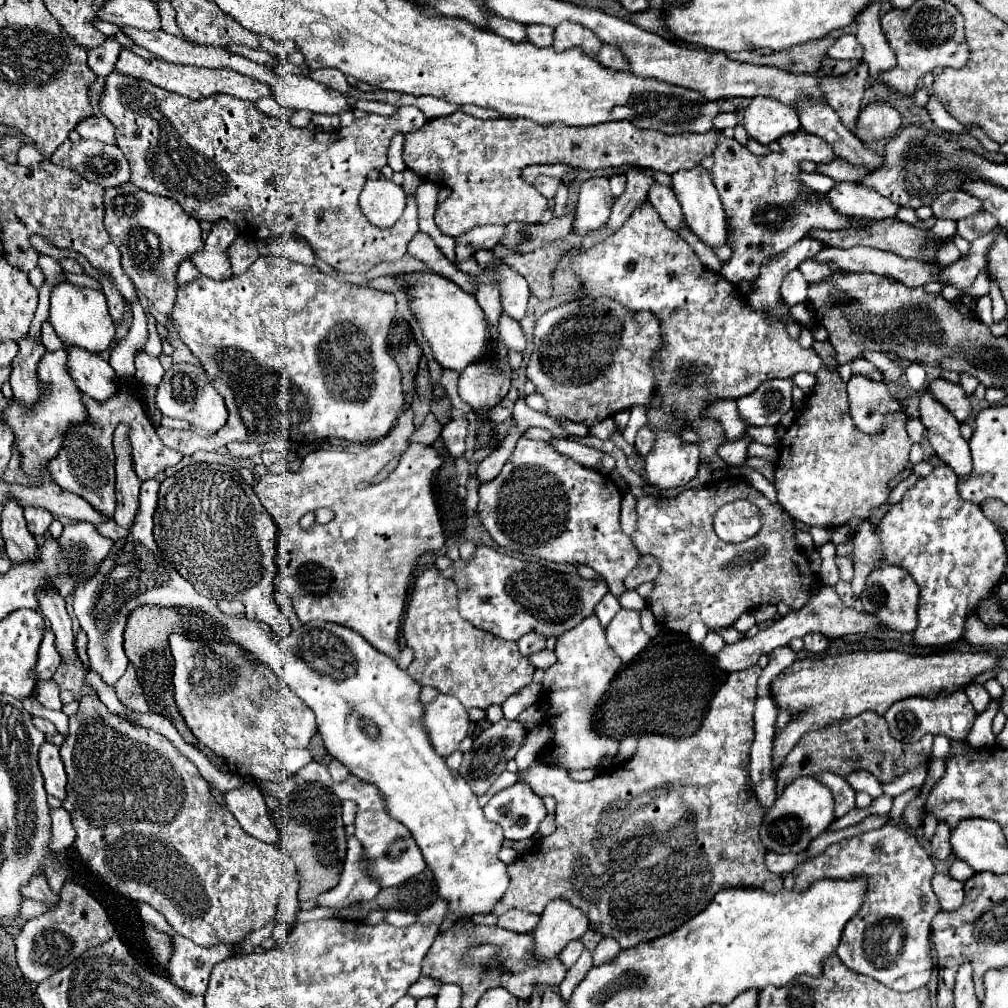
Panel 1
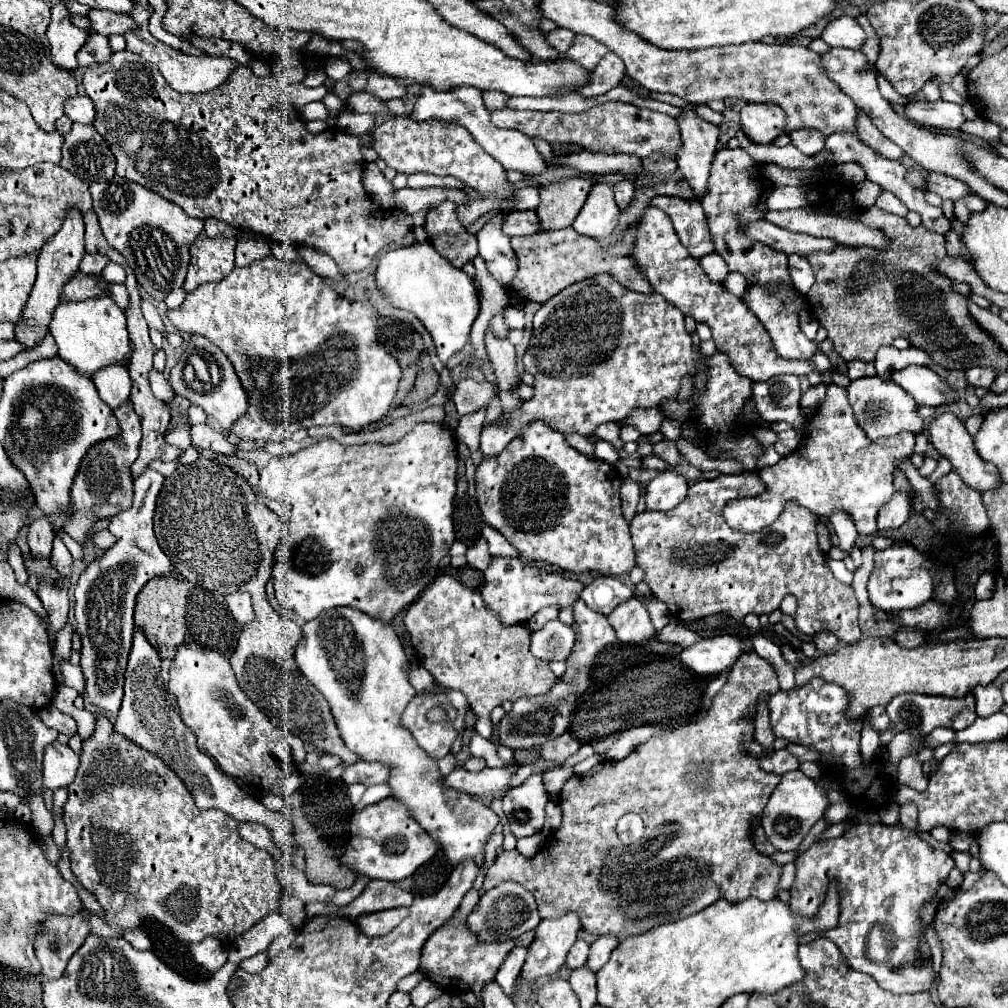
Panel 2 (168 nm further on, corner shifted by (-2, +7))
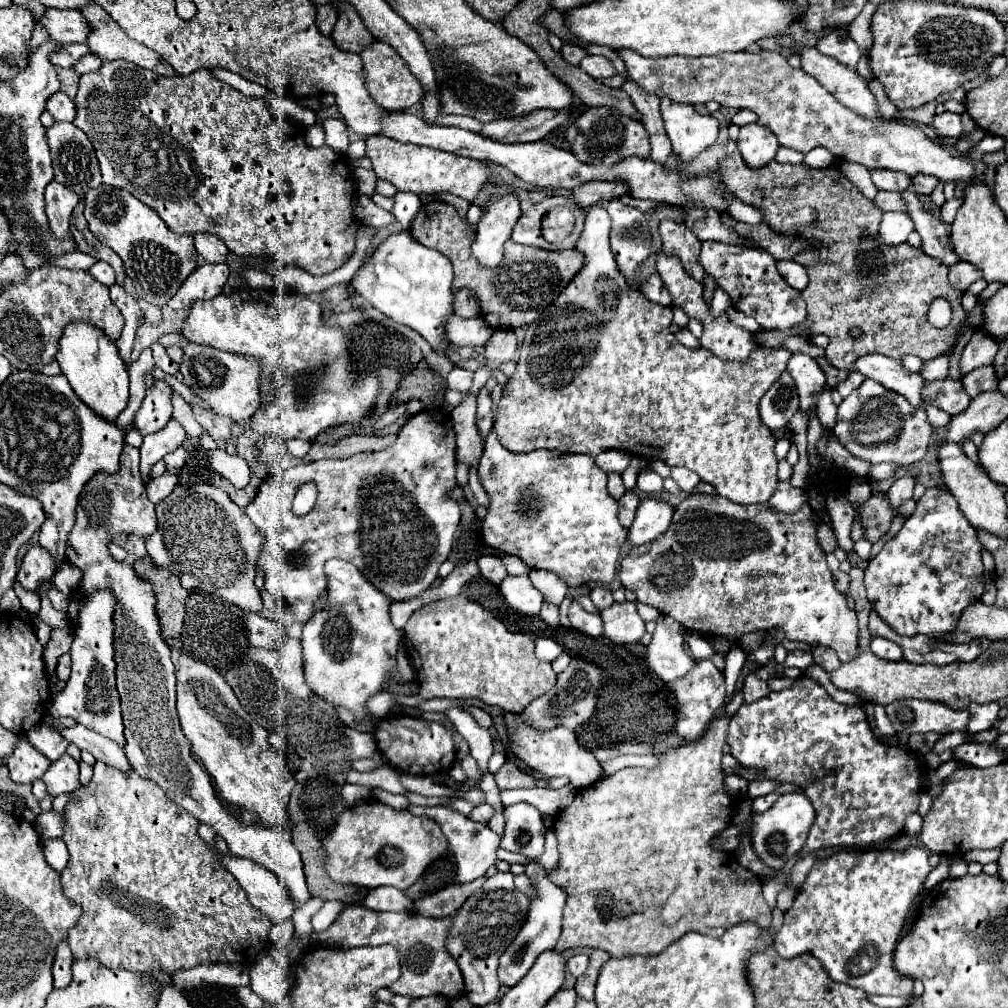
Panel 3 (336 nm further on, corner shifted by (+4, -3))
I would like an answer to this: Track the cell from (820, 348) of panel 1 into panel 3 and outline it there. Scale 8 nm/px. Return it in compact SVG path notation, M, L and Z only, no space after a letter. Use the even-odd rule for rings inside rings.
M818 358L816 362L818 362L818 366L822 368L822 372L826 374L826 382L828 382L828 386L830 386L830 388L836 388L836 386L838 386L842 380L846 380L848 372L832 368L832 366L830 366L830 362L828 362L826 358Z

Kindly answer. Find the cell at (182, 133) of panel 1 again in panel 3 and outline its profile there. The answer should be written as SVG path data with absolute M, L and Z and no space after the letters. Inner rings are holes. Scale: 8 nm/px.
M106 60L96 72L84 74L78 82L78 92L74 98L76 104L76 118L74 124L86 132L90 142L94 144L96 158L100 162L100 172L102 172L102 182L122 188L130 194L134 194L138 200L148 204L152 210L158 212L158 216L166 222L166 226L176 232L176 234L196 234L196 232L208 232L224 240L224 244L240 254L240 256L268 256L278 264L285 266L300 266L312 276L322 276L328 274L342 264L346 264L352 254L356 252L356 232L358 232L358 222L354 220L352 204L354 204L354 186L352 186L352 168L348 162L336 154L330 146L320 146L320 148L310 148L304 142L304 132L300 124L294 120L278 120L274 114L270 114L268 104L260 98L248 98L242 92L234 90L230 84L214 78L208 70L196 70L188 76L180 78L160 78L158 74L152 74L132 62L126 60Z

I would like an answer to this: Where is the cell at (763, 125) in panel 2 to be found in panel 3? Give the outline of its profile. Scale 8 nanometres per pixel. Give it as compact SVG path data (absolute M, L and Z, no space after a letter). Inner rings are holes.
M746 124L740 128L738 150L750 168L766 166L776 156L778 146L780 144L772 134L772 130L760 124Z

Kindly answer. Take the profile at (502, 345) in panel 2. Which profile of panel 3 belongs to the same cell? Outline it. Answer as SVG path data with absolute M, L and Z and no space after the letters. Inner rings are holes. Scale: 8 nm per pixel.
M454 314L448 320L446 332L448 332L448 340L454 346L472 346L472 348L478 348L478 346L486 346L496 330L488 328L488 324L484 322L482 316L466 320L466 318Z

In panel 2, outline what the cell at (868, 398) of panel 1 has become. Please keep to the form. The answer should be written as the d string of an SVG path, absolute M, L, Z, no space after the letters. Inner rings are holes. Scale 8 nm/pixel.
M880 376L860 378L850 382L846 390L848 390L848 402L854 410L854 418L870 440L876 442L880 438L890 438L900 432L912 432L912 434L924 432L924 418L918 416L914 398L892 380L882 380Z

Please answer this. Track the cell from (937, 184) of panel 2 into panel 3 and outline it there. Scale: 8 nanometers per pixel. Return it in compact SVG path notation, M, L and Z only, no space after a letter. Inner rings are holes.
M918 174L918 176L912 180L914 192L916 192L916 194L922 194L922 196L930 196L932 190L936 188L936 184L938 184L936 178L928 178L928 176L922 176L922 174Z

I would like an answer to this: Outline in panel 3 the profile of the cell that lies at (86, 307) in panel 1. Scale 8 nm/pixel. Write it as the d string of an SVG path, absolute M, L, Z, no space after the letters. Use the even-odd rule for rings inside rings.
M70 322L66 324L60 336L56 360L60 364L62 374L68 378L72 390L80 396L80 400L84 400L96 414L114 422L118 414L126 408L130 396L128 366L122 360L116 342L110 340L98 326L90 322Z

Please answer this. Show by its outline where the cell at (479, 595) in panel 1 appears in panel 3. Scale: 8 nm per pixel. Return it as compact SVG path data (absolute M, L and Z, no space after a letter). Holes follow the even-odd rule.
M506 576L498 588L512 612L522 616L538 616L542 608L542 594L530 584L528 576Z

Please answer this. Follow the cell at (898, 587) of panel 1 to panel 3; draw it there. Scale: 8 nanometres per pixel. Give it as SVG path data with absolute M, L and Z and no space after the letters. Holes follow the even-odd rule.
M928 488L924 496L918 500L914 514L906 520L902 530L890 538L878 556L874 556L866 568L866 594L874 608L874 612L898 634L914 636L926 634L928 638L940 638L954 630L956 620L964 606L974 604L984 592L982 578L982 544L976 538L976 530L968 524L962 510L958 508L956 498L938 488Z

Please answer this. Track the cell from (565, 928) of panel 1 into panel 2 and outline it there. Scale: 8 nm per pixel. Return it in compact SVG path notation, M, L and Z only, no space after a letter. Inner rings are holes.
M564 914L560 918L542 920L536 928L536 938L530 944L528 958L524 962L522 980L536 984L542 976L556 974L576 942L580 930L580 918L576 914Z

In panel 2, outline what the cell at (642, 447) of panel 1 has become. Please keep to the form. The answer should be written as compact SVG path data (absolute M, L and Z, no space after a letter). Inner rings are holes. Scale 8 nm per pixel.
M662 440L662 442L654 444L654 454L660 456L662 460L666 460L672 468L682 462L682 456L680 456L680 452L676 450L676 444L674 444L674 442L664 442L664 440Z

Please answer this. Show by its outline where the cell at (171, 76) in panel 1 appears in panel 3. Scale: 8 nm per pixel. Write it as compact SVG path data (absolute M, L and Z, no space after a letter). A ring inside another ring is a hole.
M98 4L86 6L82 14L92 22L92 38L88 38L88 46L92 54L98 54L102 60L128 60L138 64L140 68L146 68L154 74L160 74L164 78L178 76L178 72L168 66L160 58L160 54L148 50L144 44L128 38L128 34L120 28L118 22L114 22L106 10L102 10Z

